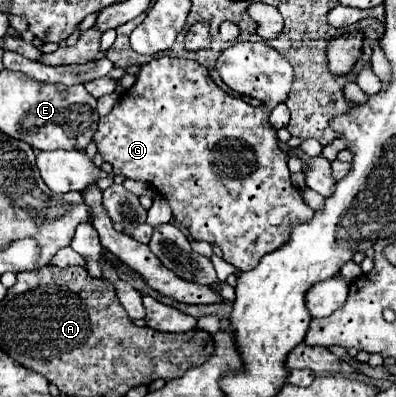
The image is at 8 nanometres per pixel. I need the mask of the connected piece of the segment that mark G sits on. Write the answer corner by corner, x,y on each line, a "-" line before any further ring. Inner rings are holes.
267,46
267,60
263,60
259,66
273,68
279,74
275,78
277,88
273,100
253,108
241,98
229,98
229,94
221,92
221,88
211,80
209,70
199,62
171,56
153,58
151,62
141,64
139,72
135,74
135,84
125,90
125,96
121,96
113,110
99,120
99,128
93,136
99,154
113,166
115,174
155,188
169,200
175,220
189,230
191,238
219,244
225,262
245,272
253,270
267,252
281,248
289,240
295,224
309,222
315,214
303,202
301,190
291,184
291,172
287,168
289,156
279,150
277,134
269,124
271,110
285,102
291,92
293,68
271,46

